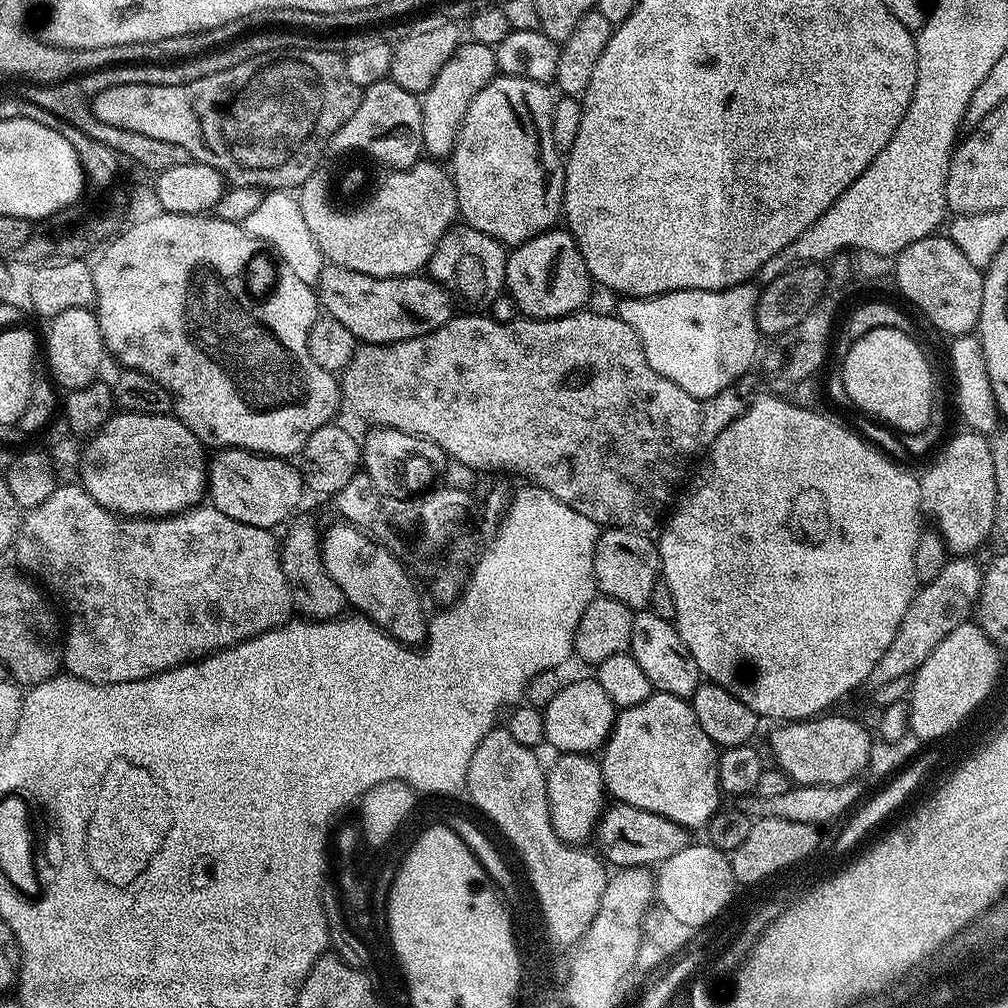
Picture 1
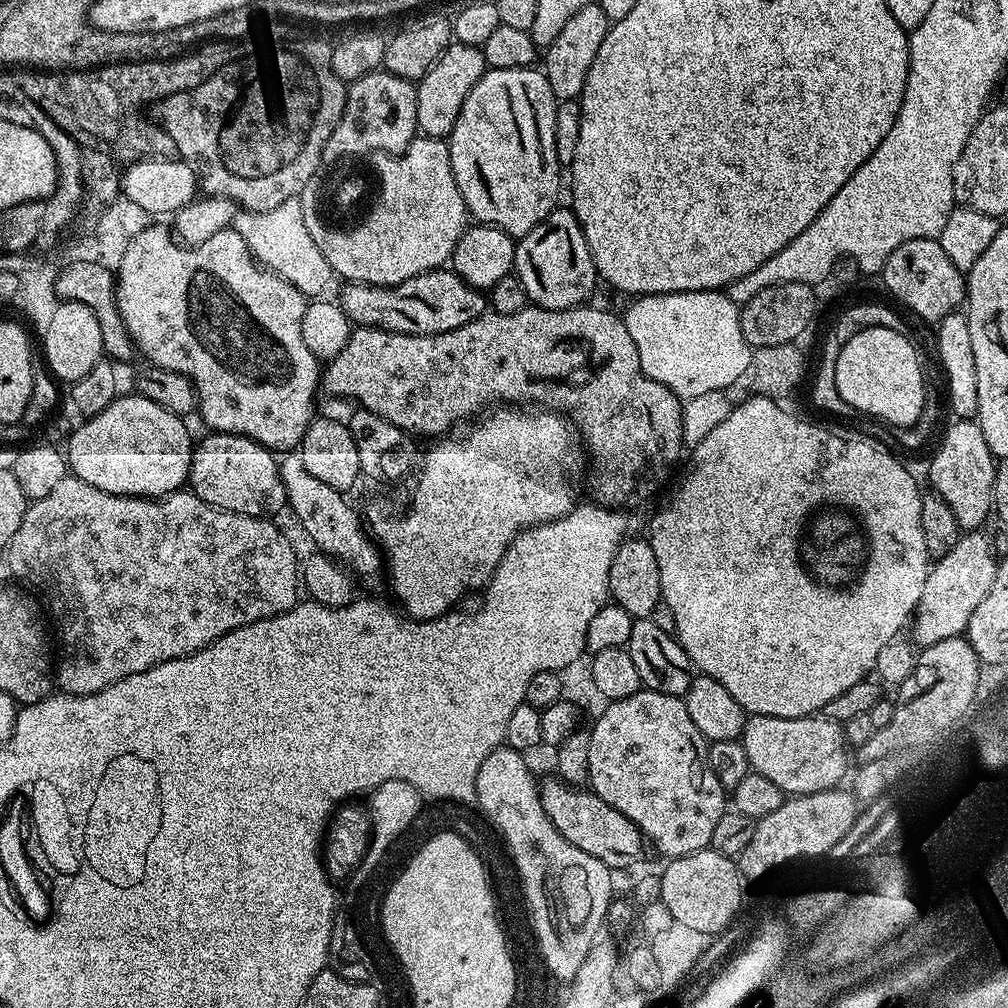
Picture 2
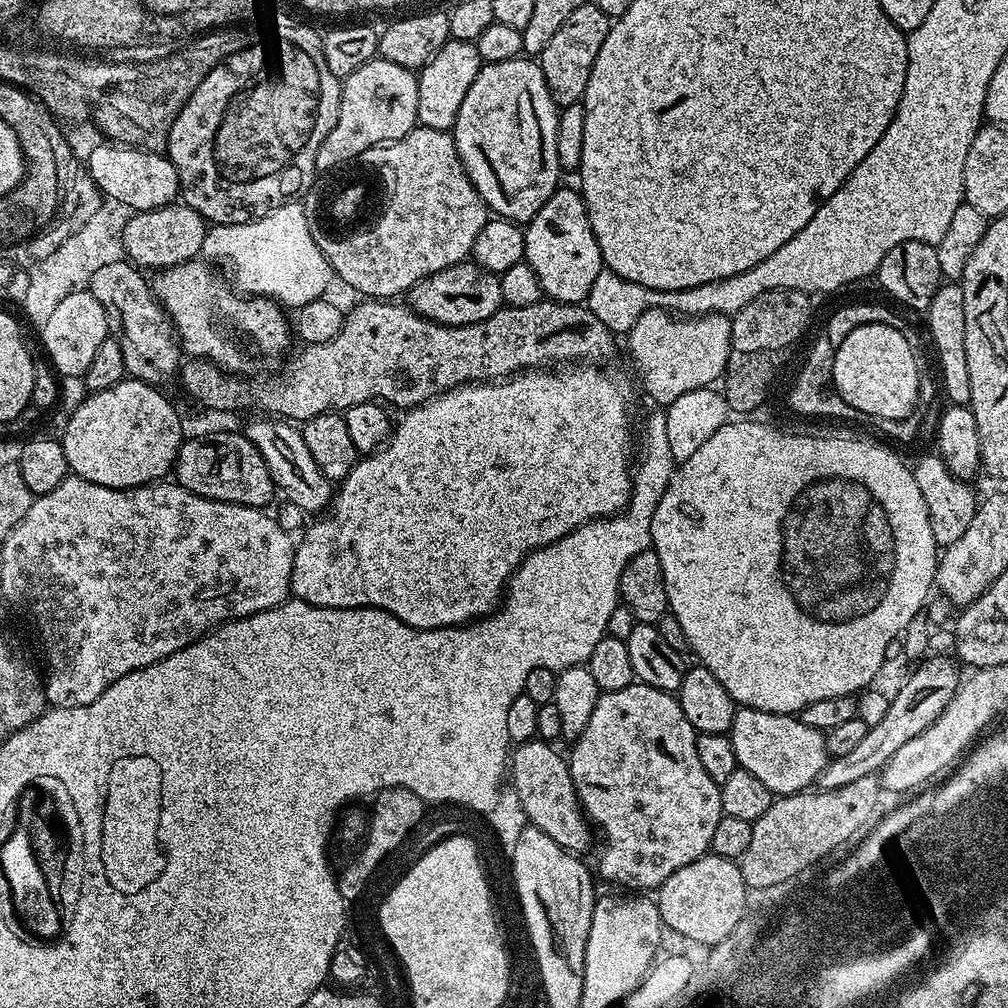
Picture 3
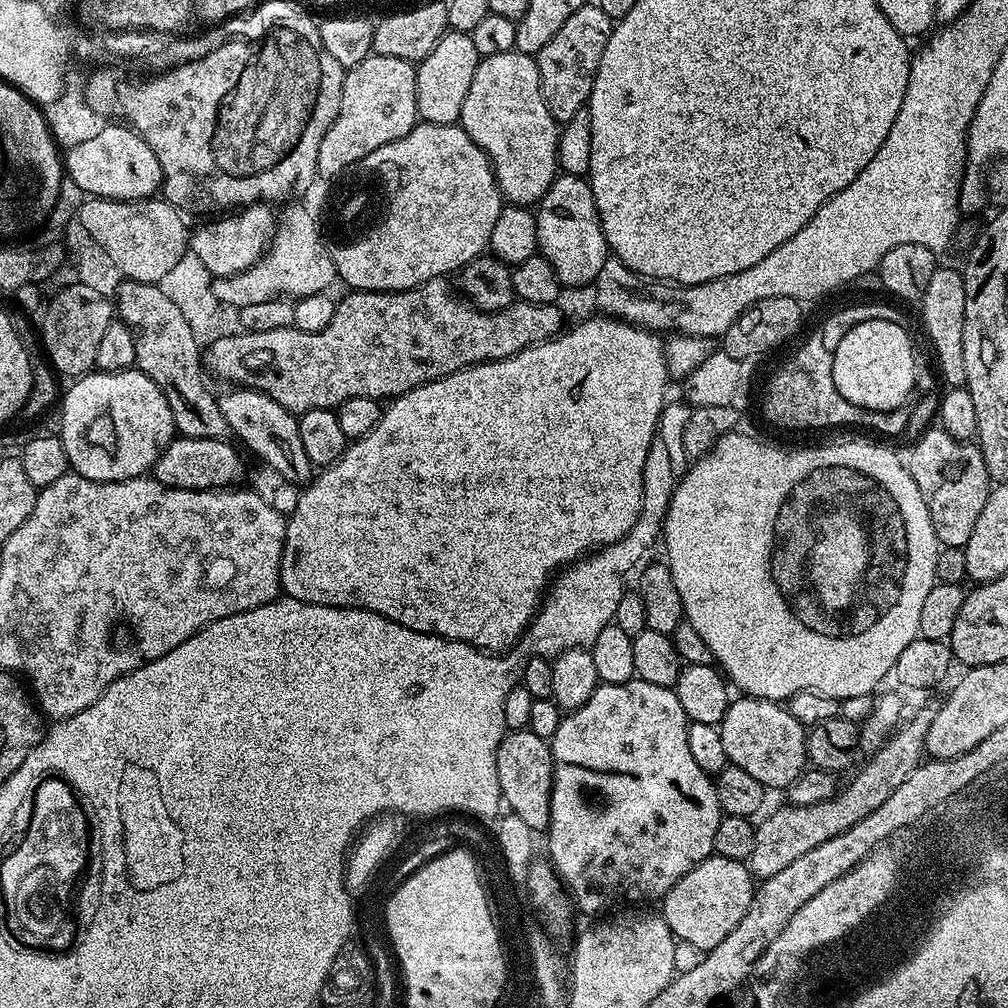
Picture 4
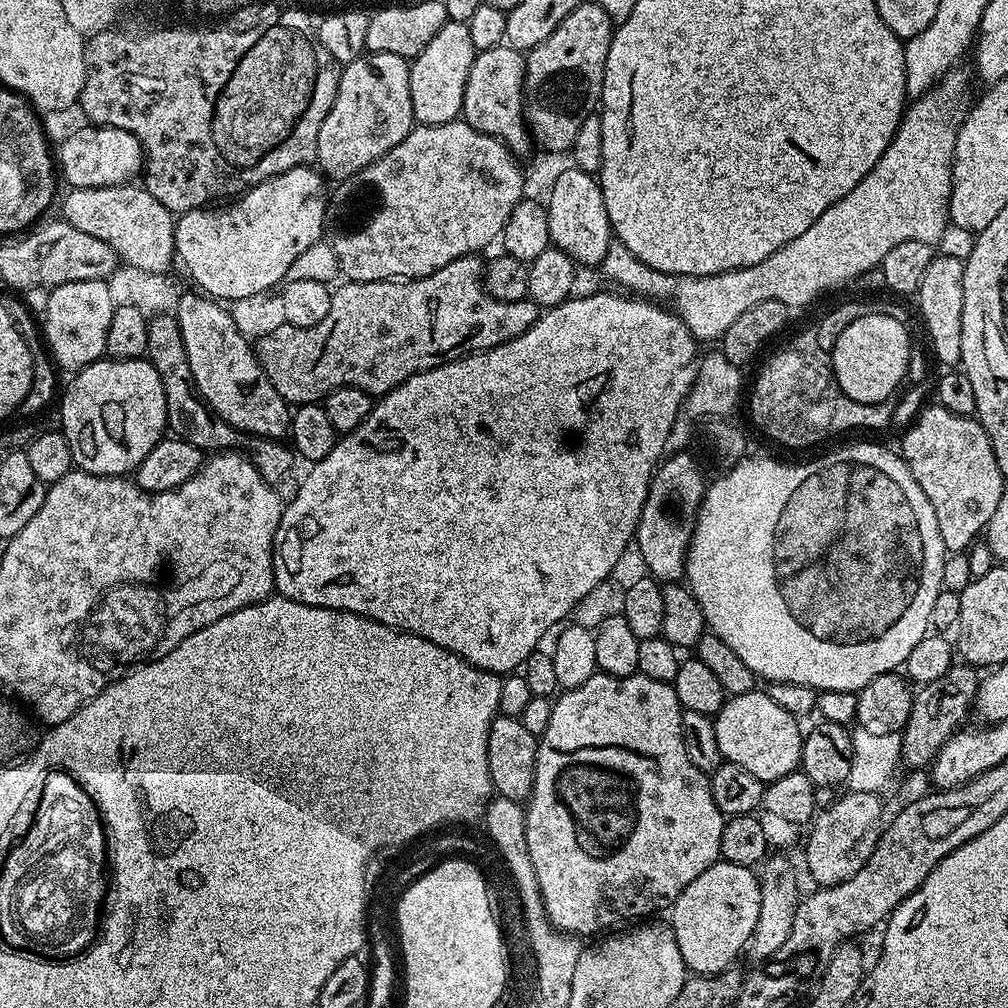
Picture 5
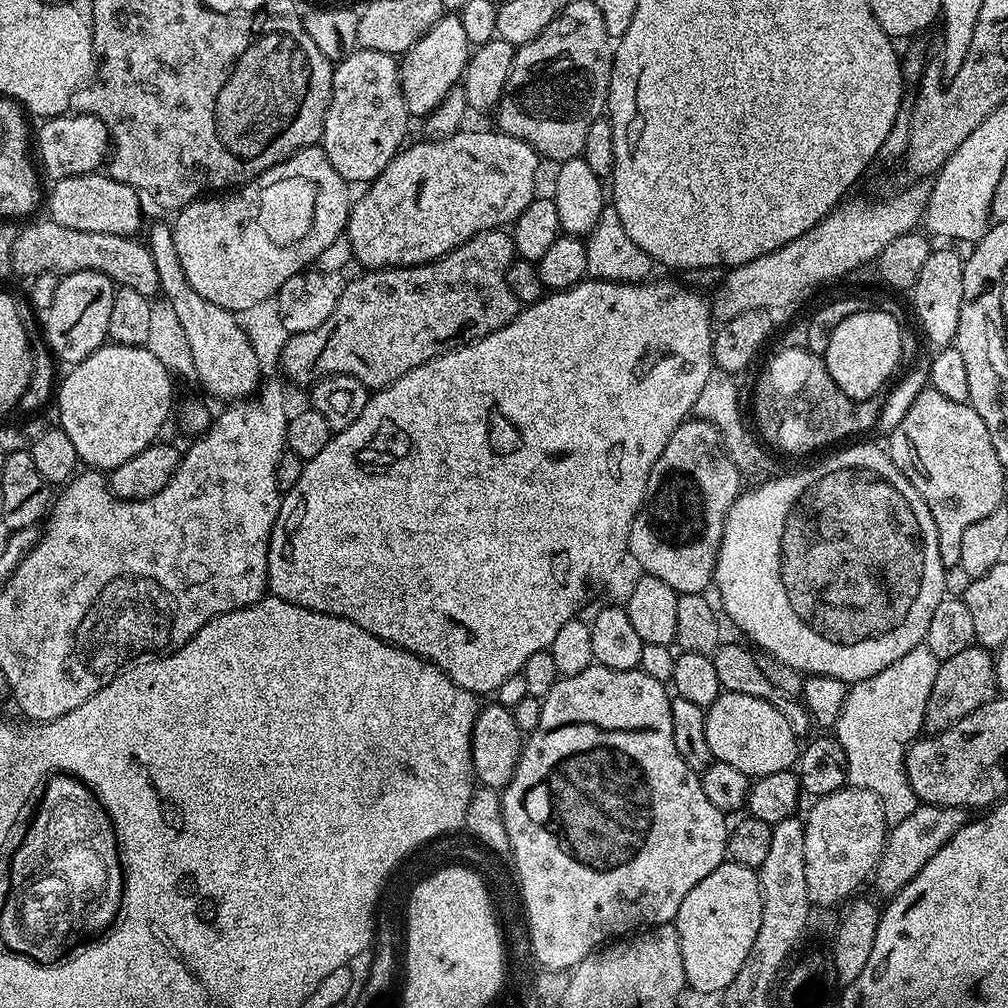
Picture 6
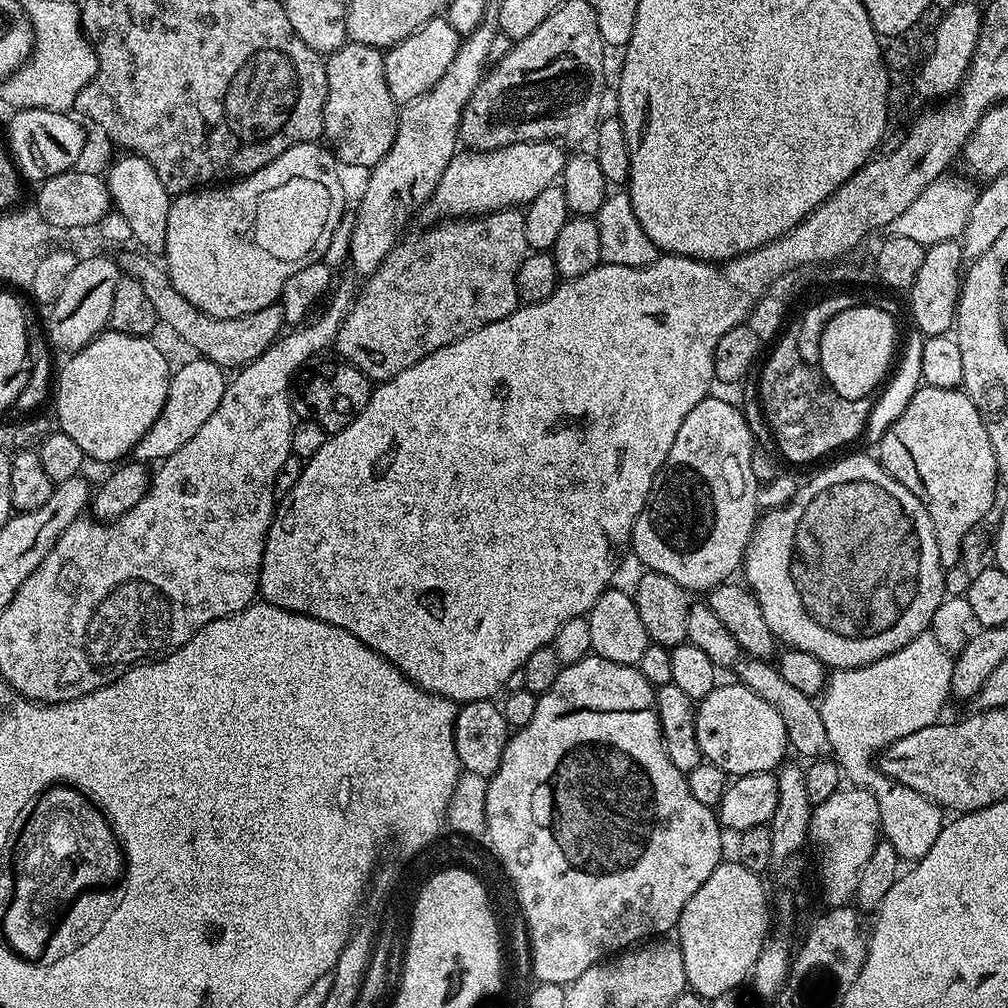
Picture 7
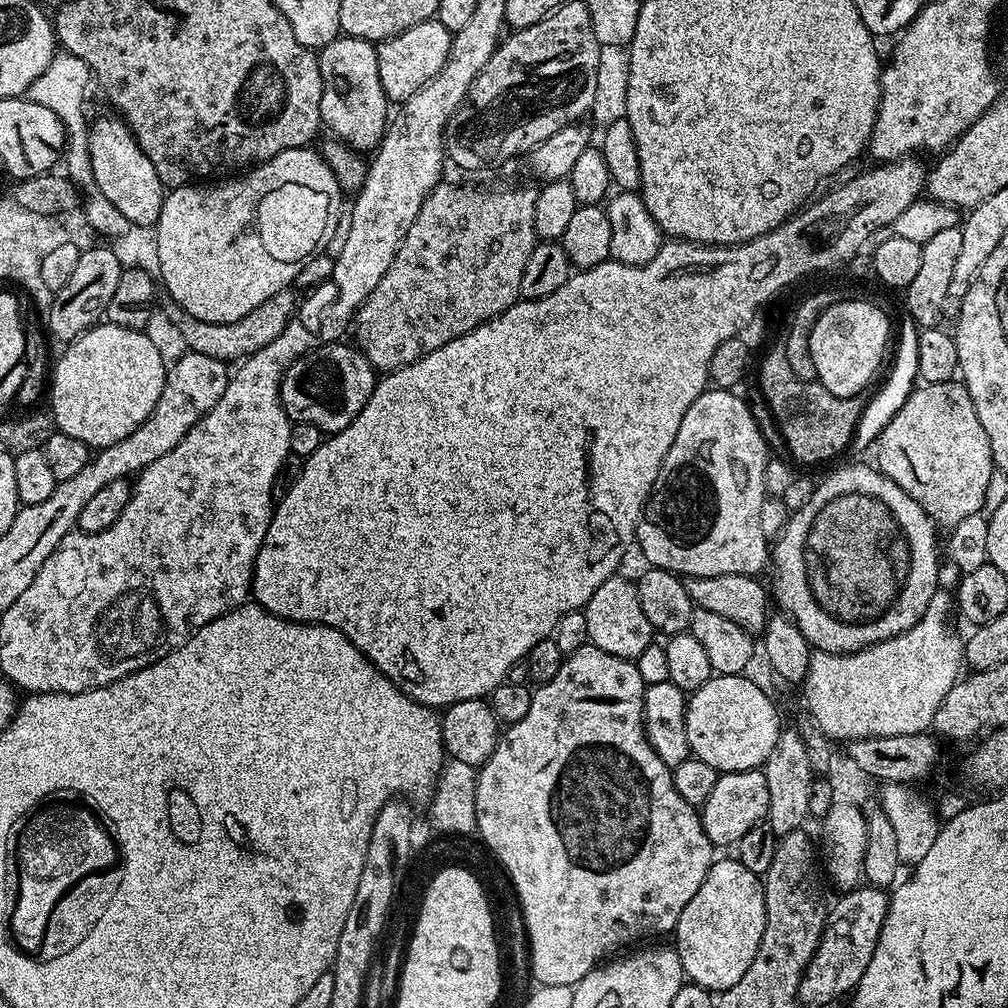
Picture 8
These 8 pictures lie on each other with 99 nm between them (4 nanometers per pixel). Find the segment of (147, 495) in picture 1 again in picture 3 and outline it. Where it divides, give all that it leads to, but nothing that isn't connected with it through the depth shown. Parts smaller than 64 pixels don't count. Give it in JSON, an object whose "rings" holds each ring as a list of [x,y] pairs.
{"rings":[[[126,378],[110,390],[85,395],[85,400],[71,409],[62,441],[71,475],[111,488],[141,488],[143,484],[163,481],[167,477],[164,475],[173,471],[186,433],[180,429],[180,416],[175,406],[160,391],[159,387],[143,380]]]}

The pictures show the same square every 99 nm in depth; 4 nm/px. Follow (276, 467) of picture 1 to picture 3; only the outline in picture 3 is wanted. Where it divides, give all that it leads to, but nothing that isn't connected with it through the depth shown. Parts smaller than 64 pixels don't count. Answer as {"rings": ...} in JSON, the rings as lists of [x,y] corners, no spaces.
{"rings":[[[243,431],[208,432],[193,440],[192,437],[185,439],[176,455],[174,480],[202,498],[251,508],[268,506],[272,495],[278,492],[262,454],[258,454],[254,442],[250,442]]]}

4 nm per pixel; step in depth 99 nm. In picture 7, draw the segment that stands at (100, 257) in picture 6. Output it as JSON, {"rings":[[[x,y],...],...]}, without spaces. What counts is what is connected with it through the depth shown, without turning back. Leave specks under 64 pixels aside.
{"rings":[[[136,252],[122,260],[122,268],[127,275],[142,282],[150,302],[154,302],[157,321],[163,327],[165,324],[172,328],[173,334],[185,340],[196,351],[193,353],[197,357],[214,362],[221,370],[239,370],[245,364],[254,362],[254,358],[262,355],[285,331],[284,315],[279,303],[262,306],[262,310],[254,310],[254,314],[242,314],[238,318],[214,318],[199,312],[193,304],[186,302],[186,298],[182,298],[182,294],[178,294],[178,290],[174,290],[172,279],[161,265],[159,268],[151,261],[151,257]]]}

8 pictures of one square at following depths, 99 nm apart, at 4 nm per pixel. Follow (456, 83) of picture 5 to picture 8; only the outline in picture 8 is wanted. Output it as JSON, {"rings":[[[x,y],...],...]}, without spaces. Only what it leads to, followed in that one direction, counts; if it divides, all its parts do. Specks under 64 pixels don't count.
{"rings":[[[435,18],[426,22],[418,22],[418,26],[410,26],[389,40],[381,40],[376,44],[378,54],[378,78],[382,78],[382,90],[393,105],[399,106],[410,99],[438,70],[442,70],[442,62],[446,62],[446,54],[450,54],[453,33],[442,26]]]}

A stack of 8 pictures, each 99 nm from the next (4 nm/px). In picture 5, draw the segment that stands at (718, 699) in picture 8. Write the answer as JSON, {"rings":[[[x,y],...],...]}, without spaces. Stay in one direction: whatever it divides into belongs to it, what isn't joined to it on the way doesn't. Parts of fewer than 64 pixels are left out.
{"rings":[[[753,690],[737,696],[729,695],[714,719],[718,734],[718,750],[727,763],[742,766],[742,770],[750,770],[754,778],[765,782],[777,780],[800,768],[802,728],[800,732],[799,726],[796,725],[799,724],[797,717],[786,714],[786,710],[782,710],[782,706],[777,706],[774,698],[770,698],[767,691]]]}

